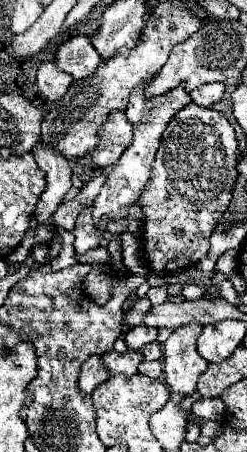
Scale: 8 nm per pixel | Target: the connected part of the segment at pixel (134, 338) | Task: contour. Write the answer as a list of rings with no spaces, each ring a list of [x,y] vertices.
[[[142,325],[142,327],[132,327],[132,329],[124,335],[124,341],[126,341],[128,349],[142,349],[146,343],[156,341],[156,335],[158,335],[156,329],[150,329],[150,327]]]

